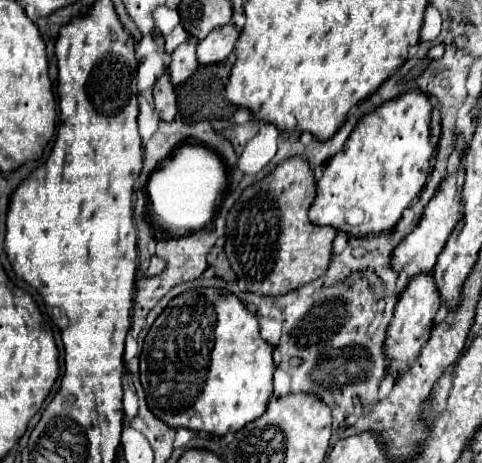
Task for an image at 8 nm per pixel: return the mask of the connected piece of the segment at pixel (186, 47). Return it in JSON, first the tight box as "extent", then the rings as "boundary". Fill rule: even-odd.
{"extent":[168,39,198,83],"boundary":[[[190,39],[186,43],[182,43],[180,47],[176,47],[176,51],[172,53],[172,63],[168,67],[172,83],[184,83],[196,69],[198,69],[198,61],[196,61],[196,39]]]}

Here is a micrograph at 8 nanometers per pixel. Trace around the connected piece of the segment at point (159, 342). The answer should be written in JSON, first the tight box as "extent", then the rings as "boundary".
{"extent":[140,287,276,435],"boundary":[[[216,287],[188,289],[188,291],[180,293],[180,295],[176,295],[166,305],[166,309],[156,317],[156,321],[152,323],[152,327],[150,327],[150,331],[148,331],[146,339],[144,339],[144,347],[142,347],[142,353],[140,353],[140,379],[142,379],[142,387],[146,391],[148,407],[166,425],[176,427],[176,429],[178,427],[188,427],[188,429],[194,429],[194,431],[206,431],[206,433],[214,433],[214,435],[226,435],[228,431],[238,431],[246,423],[258,419],[266,411],[266,403],[272,397],[272,375],[274,375],[274,369],[276,369],[272,353],[274,353],[274,347],[268,341],[264,341],[262,335],[260,335],[258,317],[254,313],[250,313],[248,307],[234,293],[222,295],[222,293],[218,293]]]}

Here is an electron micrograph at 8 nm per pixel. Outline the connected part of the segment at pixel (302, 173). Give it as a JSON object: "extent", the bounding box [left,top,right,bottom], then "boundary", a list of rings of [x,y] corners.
{"extent":[226,157,336,295],"boundary":[[[302,157],[282,161],[270,175],[246,187],[236,201],[234,209],[226,219],[226,255],[238,279],[246,285],[248,291],[258,295],[282,295],[294,287],[302,287],[326,273],[332,259],[332,241],[336,237],[334,227],[318,227],[308,221],[308,209],[316,197],[316,177]]]}

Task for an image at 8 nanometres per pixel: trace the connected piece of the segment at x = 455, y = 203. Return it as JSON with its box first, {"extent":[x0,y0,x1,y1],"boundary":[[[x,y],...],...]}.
{"extent":[392,163,464,277],"boundary":[[[460,163],[458,171],[442,181],[438,193],[432,197],[432,201],[424,209],[424,215],[422,215],[420,223],[414,227],[414,231],[394,249],[392,265],[396,267],[398,273],[406,271],[408,277],[414,277],[422,271],[432,271],[436,257],[440,255],[448,235],[452,233],[454,225],[462,219],[462,183],[464,183],[464,165]]]}

